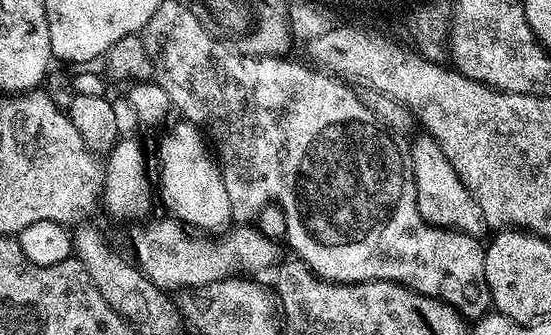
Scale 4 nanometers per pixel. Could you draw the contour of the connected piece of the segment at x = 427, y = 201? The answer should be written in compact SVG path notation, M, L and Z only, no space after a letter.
M420 133L412 143L412 151L410 147L410 162L416 182L416 208L424 222L477 237L489 230L478 201L474 201L466 185L454 171L454 165L450 165L448 155L442 153L442 149L436 144L436 136Z

